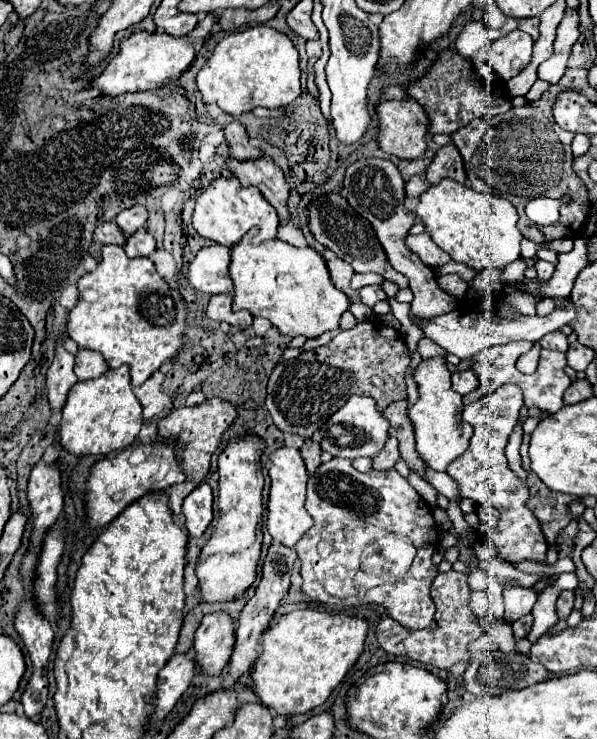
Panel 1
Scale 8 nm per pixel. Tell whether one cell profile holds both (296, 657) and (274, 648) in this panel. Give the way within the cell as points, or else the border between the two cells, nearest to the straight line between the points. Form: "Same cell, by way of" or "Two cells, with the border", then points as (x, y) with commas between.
Same cell, by way of (284, 658)

